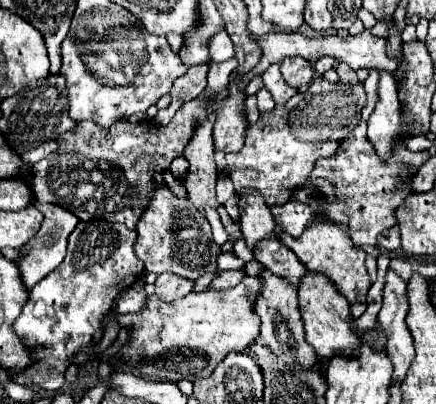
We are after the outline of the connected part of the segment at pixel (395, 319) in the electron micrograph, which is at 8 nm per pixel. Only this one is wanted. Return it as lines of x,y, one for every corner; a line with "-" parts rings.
387,272
385,286
383,286
383,308
379,312
379,324
387,336
387,356
391,358
395,372
393,382
401,384
413,358
413,338
407,330
407,284
393,272

